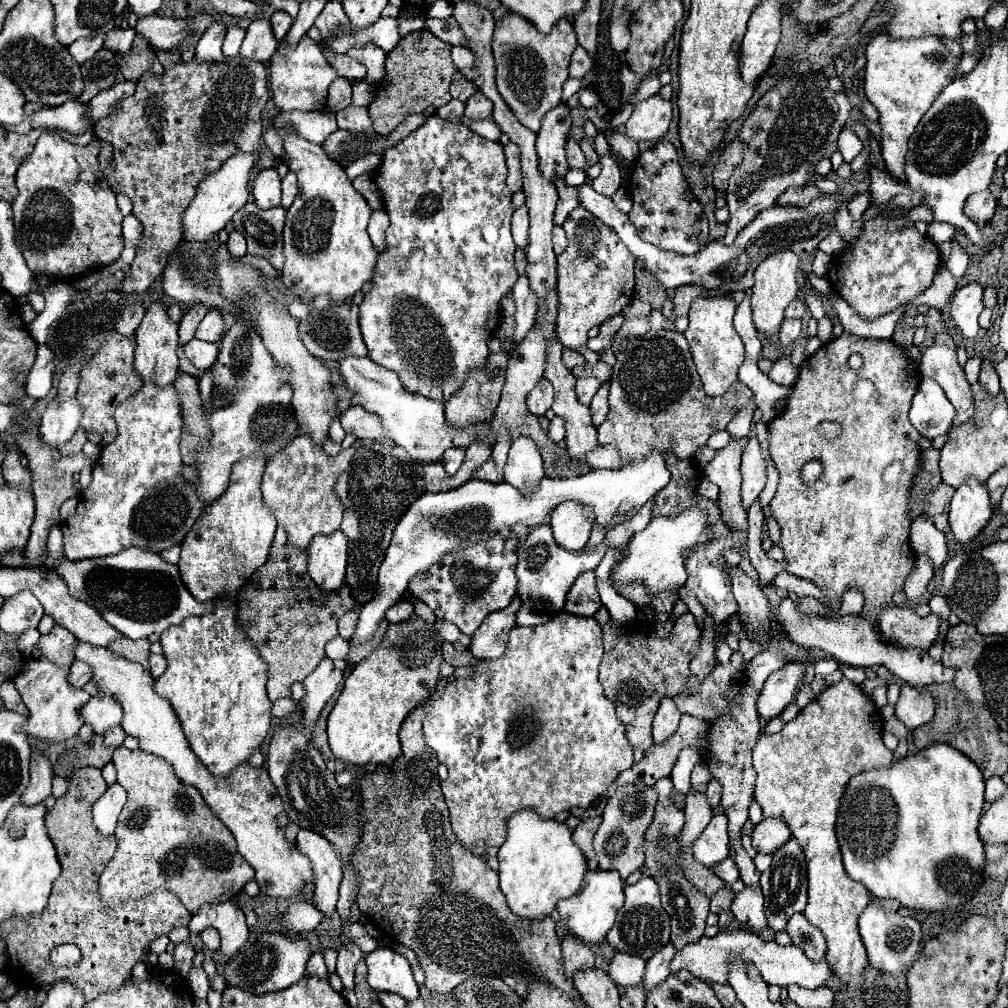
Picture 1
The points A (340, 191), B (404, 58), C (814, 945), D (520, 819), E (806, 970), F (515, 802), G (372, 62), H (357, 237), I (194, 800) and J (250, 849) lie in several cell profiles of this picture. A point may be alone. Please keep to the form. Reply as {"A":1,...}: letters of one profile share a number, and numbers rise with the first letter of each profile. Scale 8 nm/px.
{"A":1,"B":2,"C":3,"D":4,"E":5,"F":6,"G":7,"H":1,"I":8,"J":9}

